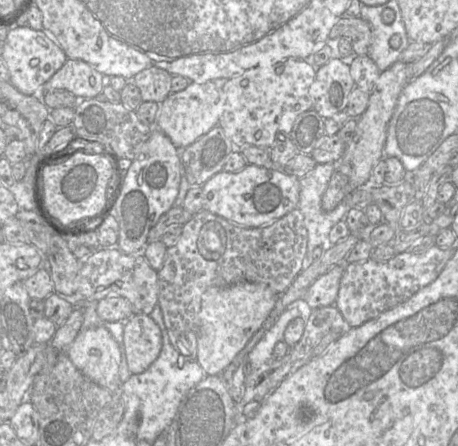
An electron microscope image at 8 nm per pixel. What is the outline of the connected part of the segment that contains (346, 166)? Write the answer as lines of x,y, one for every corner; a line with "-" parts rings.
397,60
390,68
381,72
374,90
369,96
365,112
357,119
357,128
353,139
346,145
346,149
337,163
337,170
348,177
351,192
371,184
371,174
374,166
385,158
384,146
390,119
397,105
398,98
408,83
407,66

